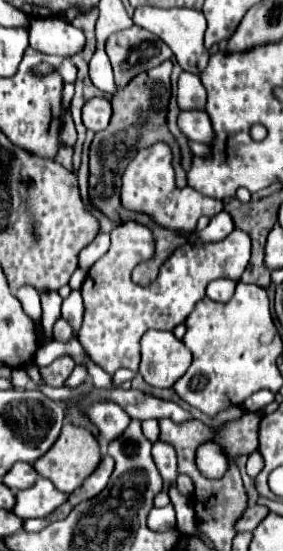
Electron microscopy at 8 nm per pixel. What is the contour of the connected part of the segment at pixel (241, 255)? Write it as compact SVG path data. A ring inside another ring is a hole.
M124 223L110 233L110 249L98 259L86 275L82 285L84 299L84 321L78 331L78 341L90 355L90 359L113 375L118 369L127 368L137 372L140 364L140 337L148 329L172 331L184 323L192 313L194 305L204 297L206 285L212 279L224 277L240 281L242 271L250 261L250 239L244 231L234 229L226 239L198 247L182 245L170 259L160 267L158 277L142 287L136 285L130 275L132 269L152 257L154 239L148 227L138 223ZM118 361L118 364L112 364Z

